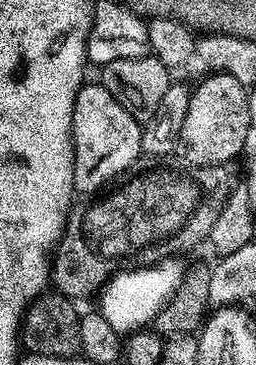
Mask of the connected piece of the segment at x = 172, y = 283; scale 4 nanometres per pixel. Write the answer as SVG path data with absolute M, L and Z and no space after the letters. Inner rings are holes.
M178 257L164 258L156 265L141 266L134 270L120 272L114 278L110 278L101 291L103 299L98 306L105 320L109 320L109 324L113 324L113 328L120 332L133 332L154 323L159 309L170 302L172 295L183 282L185 266L182 266L179 261Z

